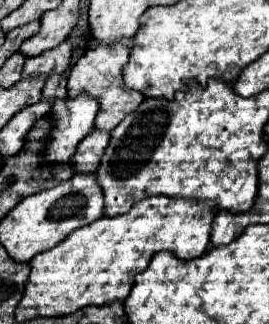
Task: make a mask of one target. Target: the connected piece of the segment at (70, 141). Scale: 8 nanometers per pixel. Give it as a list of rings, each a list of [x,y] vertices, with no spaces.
[[[81,94],[73,100],[67,98],[65,108],[61,108],[61,100],[53,102],[51,114],[55,120],[45,148],[45,160],[49,164],[63,164],[71,160],[77,144],[93,130],[97,110],[99,102],[87,94]]]

